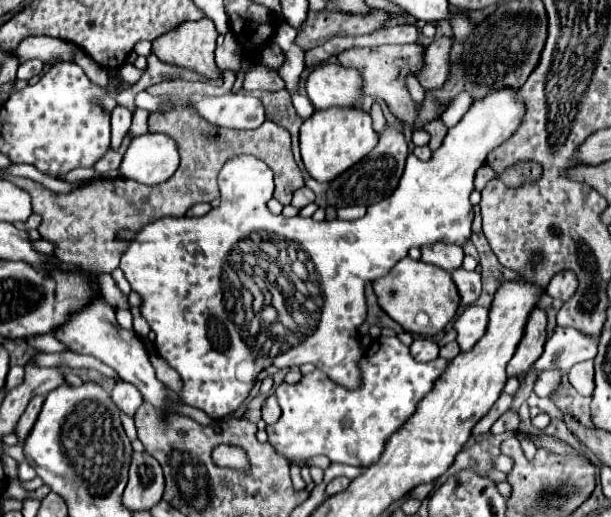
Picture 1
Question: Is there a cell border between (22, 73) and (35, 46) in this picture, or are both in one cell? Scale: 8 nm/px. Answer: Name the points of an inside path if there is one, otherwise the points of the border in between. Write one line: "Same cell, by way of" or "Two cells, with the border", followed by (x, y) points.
Two cells, with the border (20, 63), (25, 62), (26, 59), (42, 59), (45, 60), (45, 62)

